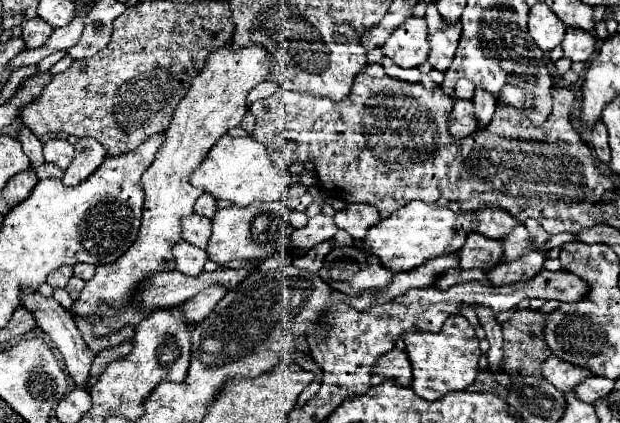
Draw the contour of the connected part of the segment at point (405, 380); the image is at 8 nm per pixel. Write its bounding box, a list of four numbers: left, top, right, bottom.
[373,350,411,386]

